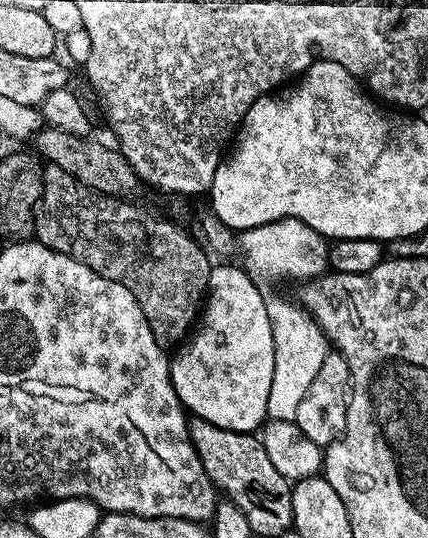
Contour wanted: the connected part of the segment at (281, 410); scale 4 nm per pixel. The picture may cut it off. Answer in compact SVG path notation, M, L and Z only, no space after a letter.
M272 296L267 303L275 352L273 387L269 391L267 404L267 416L270 420L295 420L297 407L305 399L309 385L316 378L317 371L321 370L329 352L327 336L321 331L318 321L302 305L291 301L282 301L281 298Z

